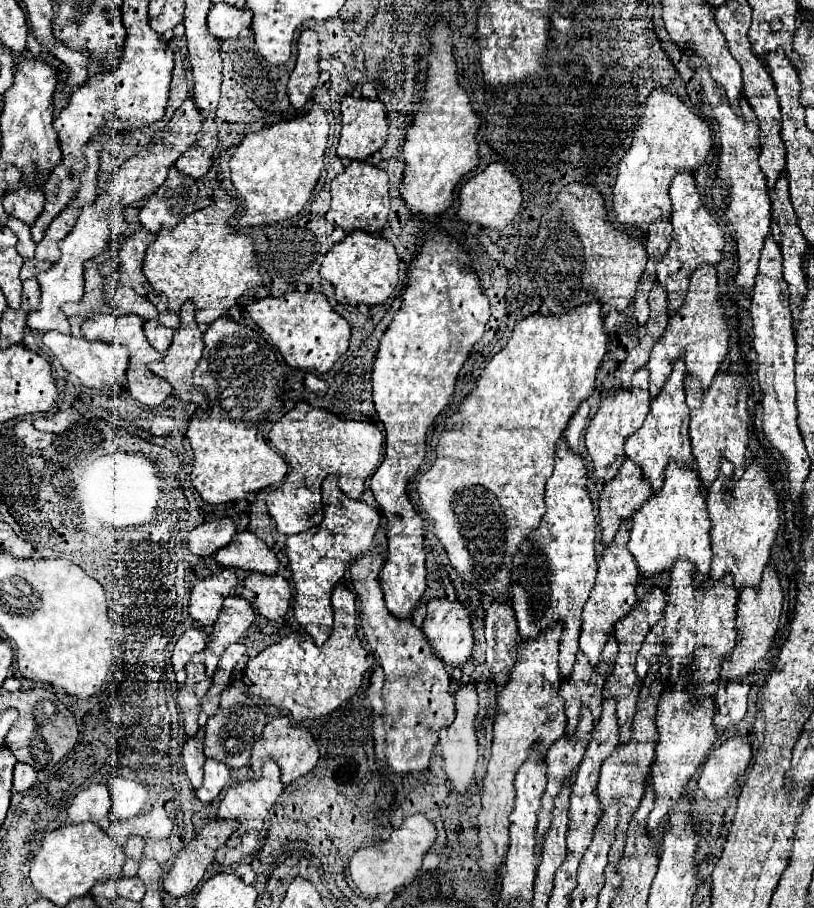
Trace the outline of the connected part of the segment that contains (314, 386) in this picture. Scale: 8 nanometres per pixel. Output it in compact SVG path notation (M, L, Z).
M306 373L306 377L304 377L304 385L306 385L310 391L318 393L318 395L324 395L324 393L328 391L326 383L324 383L322 379L318 379L316 375L312 375L312 373Z

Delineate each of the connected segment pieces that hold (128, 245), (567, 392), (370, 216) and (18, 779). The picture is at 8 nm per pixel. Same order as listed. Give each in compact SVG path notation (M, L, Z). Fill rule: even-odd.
M140 227L132 235L126 235L119 250L118 270L123 285L132 287L136 293L146 297L156 307L164 307L166 299L160 298L142 272L142 259L144 259L146 247L154 239L156 239L156 233L150 233L144 227Z
M586 303L580 305L576 309L570 309L566 313L562 313L560 317L542 317L540 313L526 317L524 321L520 321L514 331L512 337L508 341L508 345L494 355L494 359L486 365L486 369L482 371L482 375L478 377L476 389L460 403L458 411L454 415L448 417L446 421L446 431L440 437L440 443L436 447L436 463L430 467L428 473L422 475L422 479L418 481L418 495L420 501L424 505L424 509L428 511L428 515L434 519L434 533L440 541L440 545L446 549L448 559L452 563L452 567L460 573L460 577L472 585L480 595L490 599L496 599L496 595L504 601L510 603L510 583L512 583L512 557L514 553L520 549L520 545L526 541L526 537L534 531L534 527L538 527L542 523L544 511L546 511L546 503L544 503L544 483L548 481L548 477L554 471L554 459L556 459L556 443L560 441L564 429L568 427L568 421L572 419L572 415L578 411L580 403L584 403L592 391L594 391L594 379L596 379L596 371L602 365L602 357L606 353L606 335L602 329L602 311L600 311L600 303Z
M352 161L340 175L334 177L332 181L332 203L330 211L326 213L326 221L342 227L344 231L356 231L362 229L366 233L376 233L386 225L388 219L388 175L384 169L362 163L362 161Z
M16 763L14 767L14 793L28 789L34 783L36 769L30 767L28 763Z

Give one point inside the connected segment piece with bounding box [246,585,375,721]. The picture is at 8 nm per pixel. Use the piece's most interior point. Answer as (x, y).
(309, 681)

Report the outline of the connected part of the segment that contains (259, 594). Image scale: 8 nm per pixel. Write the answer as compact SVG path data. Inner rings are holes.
M252 573L244 587L252 591L254 605L266 619L278 619L288 611L292 591L284 577L280 575L264 575L264 573Z

